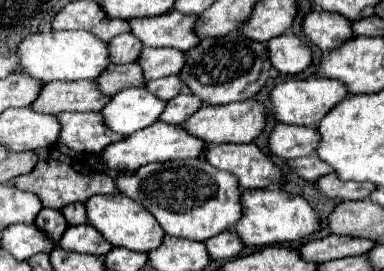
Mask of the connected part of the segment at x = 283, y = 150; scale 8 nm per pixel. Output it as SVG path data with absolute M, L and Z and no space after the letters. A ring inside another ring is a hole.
M277 124L269 138L269 148L281 158L299 158L315 152L315 144L319 144L319 132L309 126L291 126Z

